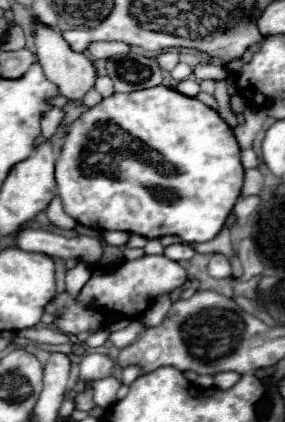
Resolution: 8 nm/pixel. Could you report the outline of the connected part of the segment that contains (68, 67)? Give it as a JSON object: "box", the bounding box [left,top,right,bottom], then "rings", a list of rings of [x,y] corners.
{"box":[35,27,95,101],"rings":[[[37,27],[35,31],[35,47],[37,47],[37,61],[43,67],[45,77],[57,85],[59,93],[71,101],[83,99],[83,95],[95,85],[95,67],[93,63],[87,59],[85,53],[75,53],[69,49],[69,45],[61,39],[57,29],[49,29],[49,27]]]}

